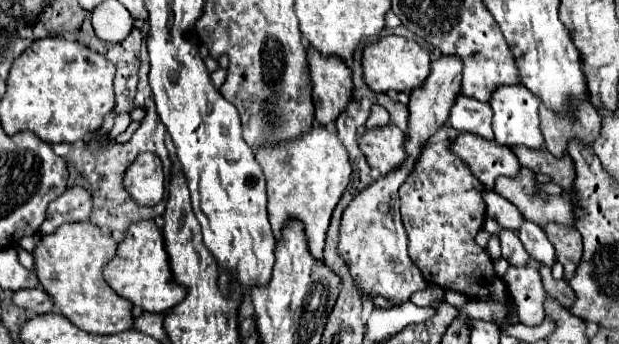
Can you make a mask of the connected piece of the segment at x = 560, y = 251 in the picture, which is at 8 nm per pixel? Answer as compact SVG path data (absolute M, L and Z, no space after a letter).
M549 223L543 231L547 233L549 241L555 247L557 261L565 269L563 279L569 281L575 275L577 265L581 263L581 251L583 251L581 233L575 227L563 227L563 225L557 225L557 223Z

